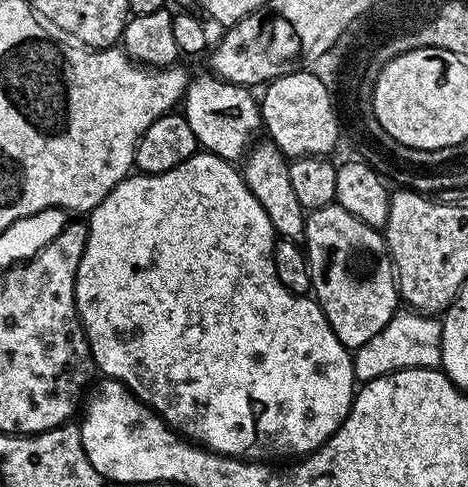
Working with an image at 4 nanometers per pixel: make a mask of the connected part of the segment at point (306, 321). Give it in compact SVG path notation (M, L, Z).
M199 150L176 168L161 174L128 175L97 207L91 209L86 225L87 245L75 279L75 308L91 348L94 367L98 371L100 368L106 379L124 384L180 436L222 456L252 462L279 462L275 460L283 460L286 456L302 458L316 452L339 429L341 422L345 422L357 391L352 353L340 342L337 334L333 334L333 326L329 326L318 300L310 295L295 296L281 286L273 262L277 239L275 227L269 222L269 214L265 214L261 202L257 202L243 181L242 171L232 161Z

